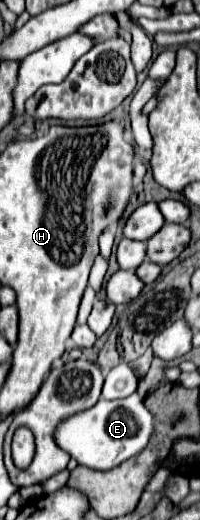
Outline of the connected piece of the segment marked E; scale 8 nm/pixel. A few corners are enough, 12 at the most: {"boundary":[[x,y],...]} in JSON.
{"boundary":[[137,393],[67,417],[55,442],[107,471],[149,445]]}

